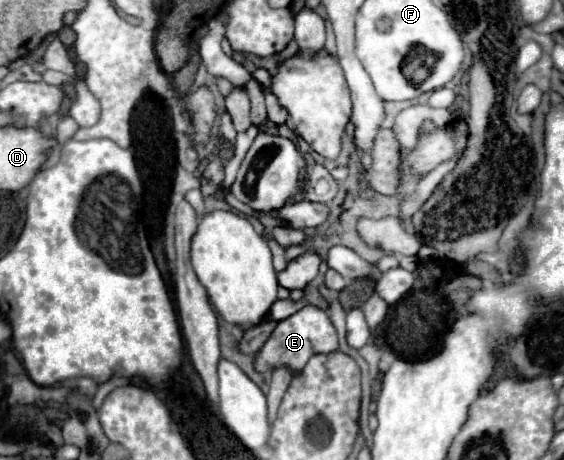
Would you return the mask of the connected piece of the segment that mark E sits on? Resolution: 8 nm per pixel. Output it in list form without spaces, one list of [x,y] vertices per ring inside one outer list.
[[[306,304],[296,314],[292,314],[286,320],[280,320],[276,324],[270,338],[264,342],[260,352],[254,356],[254,368],[258,372],[286,368],[292,374],[298,374],[314,354],[328,354],[328,352],[336,352],[336,350],[338,350],[338,332],[336,332],[330,316],[324,310],[320,310],[312,304]]]

